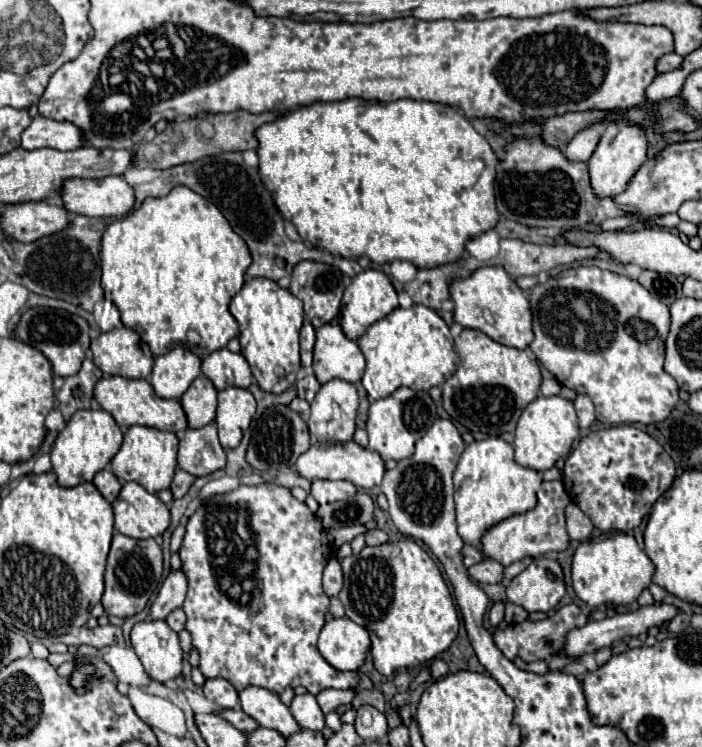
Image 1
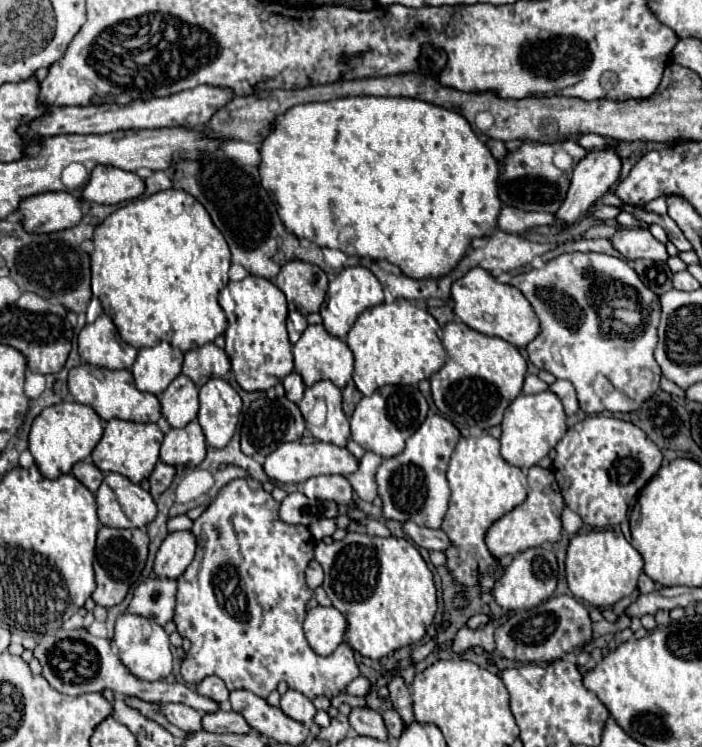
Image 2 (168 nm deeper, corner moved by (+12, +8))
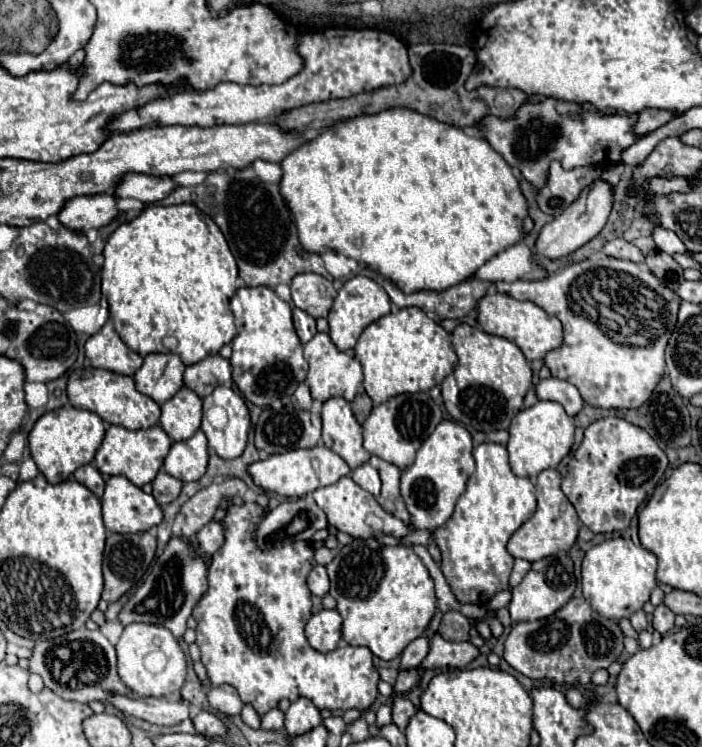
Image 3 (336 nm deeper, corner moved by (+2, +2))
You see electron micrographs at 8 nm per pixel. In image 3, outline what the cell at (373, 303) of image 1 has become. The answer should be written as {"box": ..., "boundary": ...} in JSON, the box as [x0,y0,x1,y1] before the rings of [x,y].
{"box":[328,276,390,352],"boundary":[[[354,276],[348,282],[344,282],[344,286],[338,290],[334,306],[332,306],[330,314],[328,314],[328,324],[330,324],[330,332],[328,334],[330,334],[332,342],[342,352],[352,350],[356,346],[356,340],[362,334],[362,330],[370,322],[386,316],[388,312],[390,312],[390,298],[386,296],[386,290],[380,284],[376,284],[374,280],[366,278],[366,276]]]}

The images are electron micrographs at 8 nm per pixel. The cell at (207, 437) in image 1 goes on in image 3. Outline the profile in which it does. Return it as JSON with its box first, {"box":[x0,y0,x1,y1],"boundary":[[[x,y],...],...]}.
{"box":[164,430,208,482],"boundary":[[[198,430],[192,438],[174,442],[166,460],[164,470],[184,482],[198,480],[208,466],[208,438]]]}

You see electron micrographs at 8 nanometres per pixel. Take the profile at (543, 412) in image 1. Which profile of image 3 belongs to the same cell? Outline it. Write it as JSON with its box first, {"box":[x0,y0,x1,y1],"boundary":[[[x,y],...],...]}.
{"box":[510,402,574,476],"boundary":[[[536,402],[520,410],[510,426],[510,468],[516,476],[538,476],[542,470],[556,468],[574,442],[574,418],[558,402]]]}

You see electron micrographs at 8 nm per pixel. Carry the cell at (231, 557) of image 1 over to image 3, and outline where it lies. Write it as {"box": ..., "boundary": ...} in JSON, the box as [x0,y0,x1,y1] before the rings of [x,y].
{"box":[192,502,380,714],"boundary":[[[244,502],[242,506],[230,506],[230,508],[228,508],[228,512],[226,512],[226,516],[224,516],[224,520],[222,520],[222,526],[224,526],[224,544],[222,544],[222,546],[218,548],[218,552],[212,556],[210,568],[208,568],[208,590],[204,592],[204,596],[198,600],[198,604],[196,604],[194,610],[192,610],[192,616],[194,616],[194,620],[196,620],[196,644],[198,644],[200,652],[202,652],[202,664],[204,664],[204,668],[206,668],[206,674],[208,674],[208,680],[210,680],[210,688],[216,688],[216,686],[220,686],[220,684],[230,684],[230,686],[234,686],[234,688],[238,690],[242,702],[252,704],[258,714],[266,714],[268,710],[276,708],[282,698],[288,698],[290,702],[294,702],[294,700],[298,700],[300,696],[310,698],[310,700],[316,704],[318,710],[324,710],[324,708],[328,708],[328,710],[336,710],[336,708],[340,708],[340,710],[350,710],[350,708],[356,708],[356,710],[360,710],[360,712],[368,710],[370,704],[374,702],[376,694],[378,694],[378,688],[376,688],[376,686],[378,686],[378,680],[380,680],[380,676],[378,676],[378,672],[376,672],[376,668],[374,668],[374,664],[372,664],[372,652],[370,652],[368,648],[350,646],[350,644],[344,644],[344,642],[342,642],[342,646],[338,646],[338,648],[334,650],[334,654],[318,654],[318,652],[308,644],[308,640],[306,640],[306,636],[304,636],[304,626],[306,626],[306,622],[308,622],[308,618],[310,618],[310,608],[312,608],[312,600],[310,600],[310,598],[312,598],[312,594],[310,594],[310,590],[308,590],[306,578],[308,578],[308,574],[312,572],[312,568],[316,566],[314,548],[312,548],[310,542],[300,540],[300,542],[294,542],[294,544],[286,544],[286,546],[282,546],[282,548],[260,550],[260,548],[256,546],[256,526],[262,522],[262,518],[264,518],[266,514],[268,514],[268,508],[262,508],[262,506],[256,504],[256,502]]]}

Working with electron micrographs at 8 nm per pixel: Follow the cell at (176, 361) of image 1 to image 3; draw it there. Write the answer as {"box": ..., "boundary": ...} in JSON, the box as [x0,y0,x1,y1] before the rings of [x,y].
{"box":[134,354,184,404],"boundary":[[[148,354],[142,368],[134,374],[136,388],[154,402],[164,404],[184,386],[184,362],[178,354]]]}

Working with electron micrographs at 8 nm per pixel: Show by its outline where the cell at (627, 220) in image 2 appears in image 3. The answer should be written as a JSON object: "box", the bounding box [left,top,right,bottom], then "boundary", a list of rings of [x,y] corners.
{"box":[652,226,686,254],"boundary":[[[656,226],[656,228],[654,228],[652,238],[654,238],[656,246],[658,246],[662,252],[666,252],[666,254],[676,254],[676,252],[686,254],[686,246],[682,244],[682,240],[680,240],[674,232],[670,232],[670,230],[662,228],[662,226]]]}

